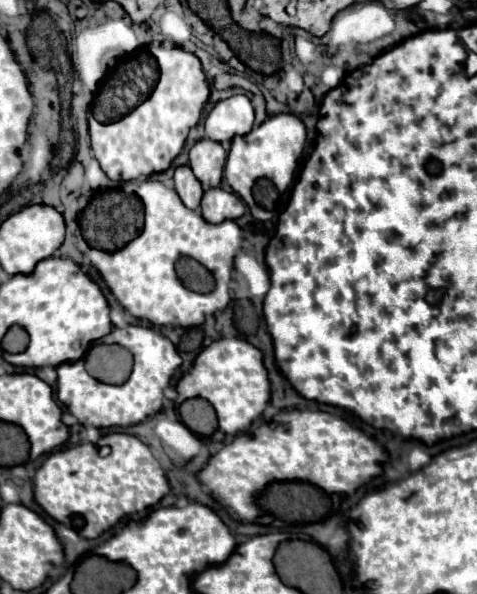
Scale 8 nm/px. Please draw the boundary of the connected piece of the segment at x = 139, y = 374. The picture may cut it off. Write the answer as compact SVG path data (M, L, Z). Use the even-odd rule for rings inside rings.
M129 325L125 329L113 329L109 335L97 340L101 344L117 344L127 347L135 355L131 377L123 385L105 385L95 381L83 367L83 361L63 363L57 367L57 399L69 409L71 415L85 427L129 427L137 425L145 417L155 415L163 405L163 389L169 385L171 375L181 365L173 343L153 327Z

